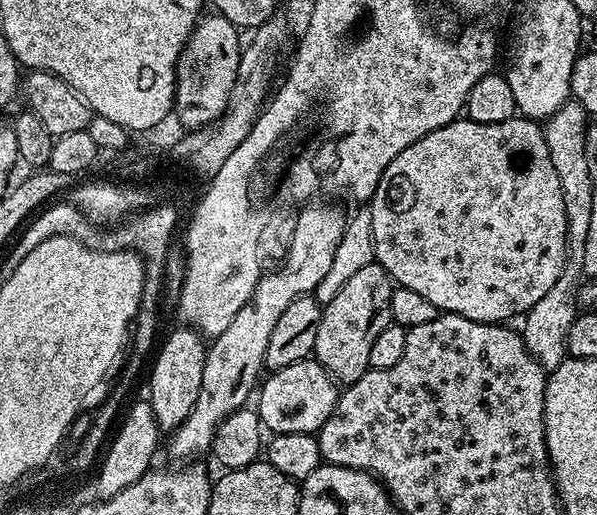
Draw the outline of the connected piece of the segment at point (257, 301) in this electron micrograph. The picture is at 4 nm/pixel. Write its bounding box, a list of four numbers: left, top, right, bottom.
[169,204,348,459]

